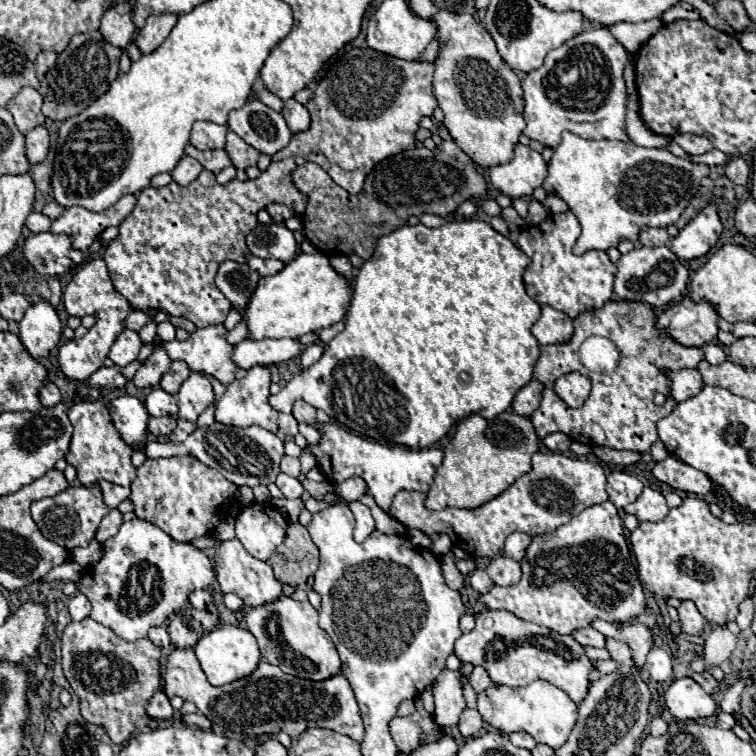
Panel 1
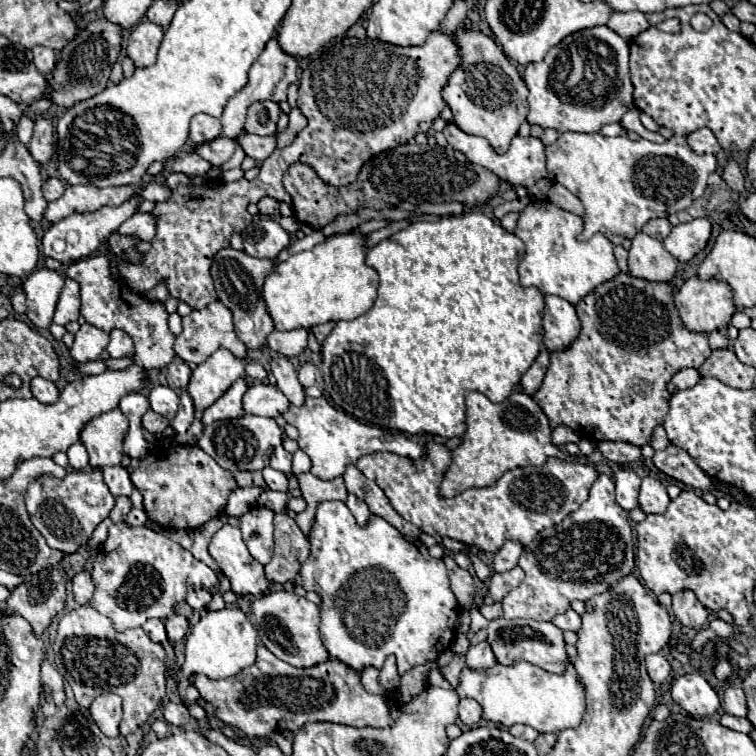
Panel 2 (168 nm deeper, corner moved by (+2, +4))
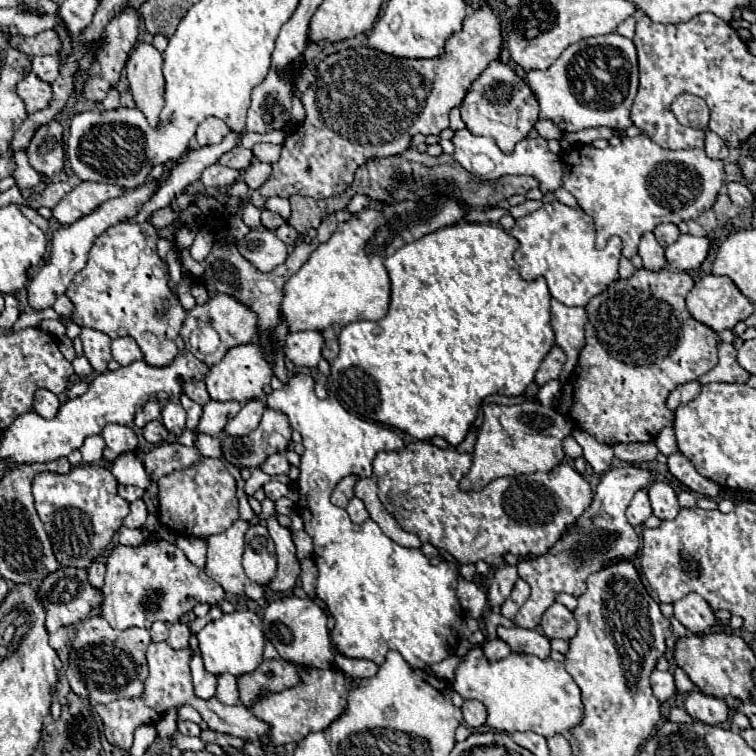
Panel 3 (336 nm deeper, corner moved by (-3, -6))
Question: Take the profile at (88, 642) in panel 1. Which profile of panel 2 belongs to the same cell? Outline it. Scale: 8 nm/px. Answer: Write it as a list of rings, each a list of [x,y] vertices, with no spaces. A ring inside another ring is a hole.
[[[89,604],[61,616],[53,650],[57,670],[69,682],[75,700],[83,708],[89,708],[101,692],[113,692],[123,698],[121,736],[127,736],[143,726],[149,714],[161,704],[165,696],[165,650],[159,644],[151,642],[143,628],[117,632],[113,628],[113,622]]]

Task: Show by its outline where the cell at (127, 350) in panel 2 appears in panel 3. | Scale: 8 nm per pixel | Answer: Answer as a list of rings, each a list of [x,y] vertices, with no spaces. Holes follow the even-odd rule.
[[[114,338],[112,340],[112,356],[120,366],[128,366],[136,360],[142,360],[142,352],[134,338]]]

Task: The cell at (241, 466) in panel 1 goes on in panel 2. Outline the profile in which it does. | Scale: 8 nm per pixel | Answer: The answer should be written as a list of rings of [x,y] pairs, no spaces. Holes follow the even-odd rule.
[[[245,414],[235,420],[219,420],[205,426],[197,446],[203,448],[225,470],[263,470],[269,464],[271,446],[281,444],[283,430],[273,418]]]

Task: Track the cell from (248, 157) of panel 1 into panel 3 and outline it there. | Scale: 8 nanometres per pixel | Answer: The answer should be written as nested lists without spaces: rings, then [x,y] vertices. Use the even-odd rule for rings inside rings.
[[[262,142],[262,144],[254,144],[252,154],[254,154],[254,158],[260,160],[260,162],[274,164],[274,162],[278,162],[278,158],[280,158],[280,146],[276,146],[276,144],[264,144],[264,142]]]

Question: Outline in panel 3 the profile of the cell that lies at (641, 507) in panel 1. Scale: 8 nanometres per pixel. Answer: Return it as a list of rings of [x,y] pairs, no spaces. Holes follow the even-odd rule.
[[[664,482],[650,484],[648,496],[650,496],[654,516],[658,516],[660,520],[672,520],[678,516],[678,512],[680,512],[678,498],[668,484],[664,484]]]

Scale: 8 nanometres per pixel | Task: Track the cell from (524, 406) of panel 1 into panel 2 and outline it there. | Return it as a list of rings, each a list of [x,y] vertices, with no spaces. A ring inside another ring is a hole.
[[[543,348],[539,352],[539,356],[535,358],[535,362],[531,364],[531,368],[523,374],[521,390],[527,392],[527,394],[533,394],[541,386],[541,382],[545,378],[545,372],[547,372],[547,366],[549,366],[549,350]]]

